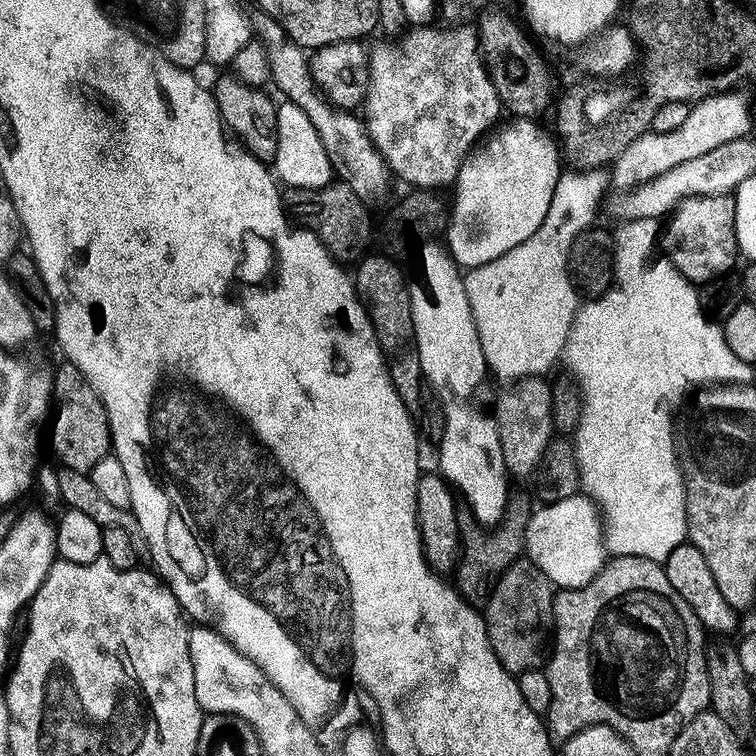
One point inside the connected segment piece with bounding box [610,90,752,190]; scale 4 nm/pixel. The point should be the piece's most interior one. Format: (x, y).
(709, 123)

